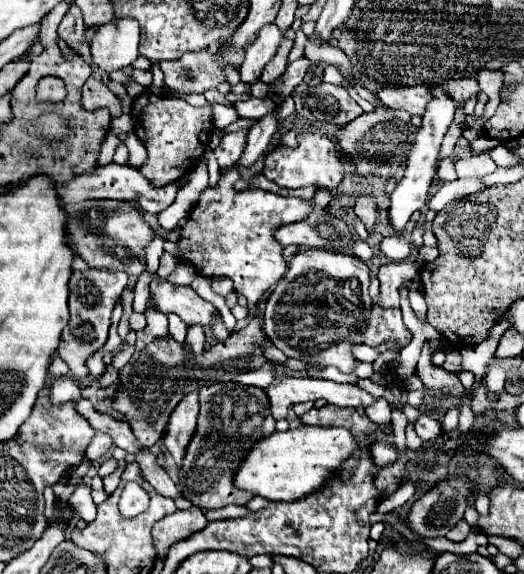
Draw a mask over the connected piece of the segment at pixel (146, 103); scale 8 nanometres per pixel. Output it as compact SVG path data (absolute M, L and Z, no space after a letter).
M207 90L207 106L193 108L179 98L169 98L165 94L143 92L133 98L131 118L135 124L135 134L147 148L147 162L141 166L141 174L155 186L167 186L187 176L201 162L209 138L215 130L211 106L213 104L229 104L229 100L217 90Z

